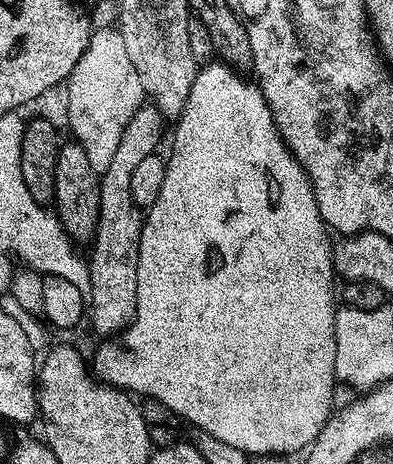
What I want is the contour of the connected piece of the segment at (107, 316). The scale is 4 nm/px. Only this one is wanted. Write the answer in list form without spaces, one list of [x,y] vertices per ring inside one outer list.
[[[155,106],[139,107],[125,127],[125,133],[121,135],[121,145],[117,145],[117,153],[113,153],[109,169],[102,171],[99,176],[99,220],[94,240],[89,247],[89,323],[91,319],[99,337],[118,336],[131,323],[137,309],[137,253],[141,245],[145,215],[133,201],[129,181],[132,180],[138,163],[160,150],[163,123],[165,117]]]

